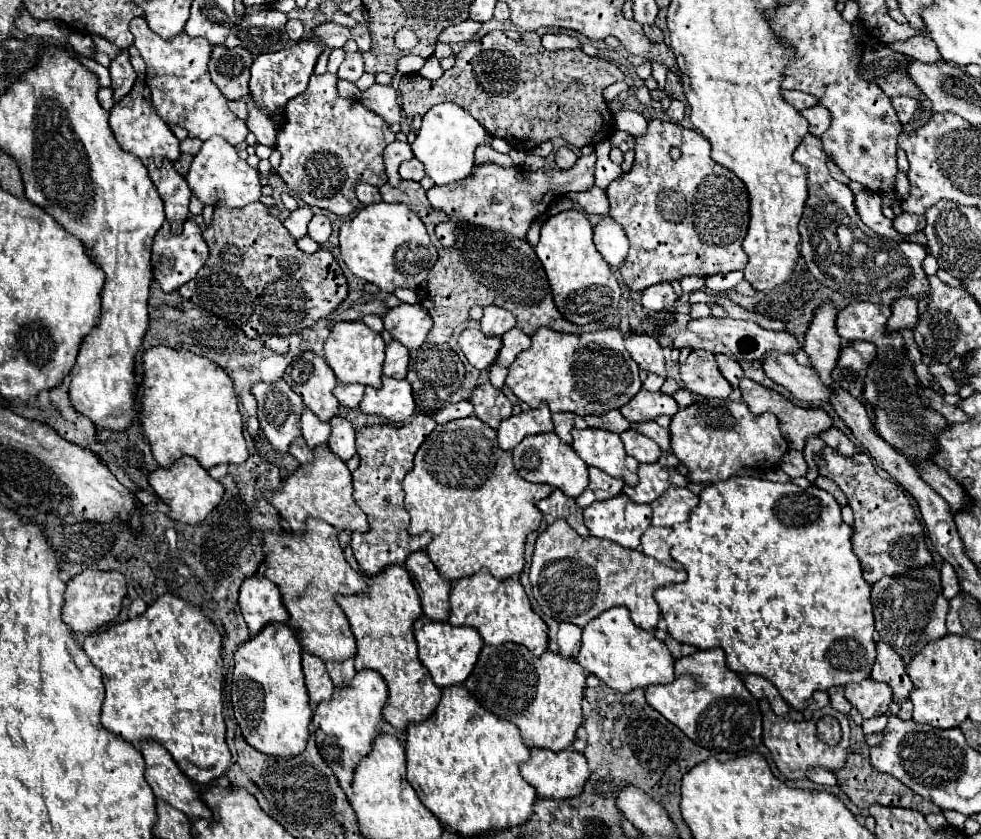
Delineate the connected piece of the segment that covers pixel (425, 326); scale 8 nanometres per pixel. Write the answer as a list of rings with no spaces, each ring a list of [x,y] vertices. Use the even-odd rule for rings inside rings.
[[[404,303],[386,313],[384,327],[406,349],[418,349],[426,341],[426,335],[432,329],[432,321],[426,309],[420,305]]]

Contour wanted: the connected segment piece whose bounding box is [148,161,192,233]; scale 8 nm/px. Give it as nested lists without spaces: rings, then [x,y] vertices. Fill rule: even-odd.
[[[164,161],[160,169],[154,163],[150,163],[148,173],[164,201],[166,219],[172,225],[172,233],[180,233],[184,221],[190,217],[188,203],[190,203],[192,191],[188,187],[186,179],[174,169],[174,165],[170,161]]]

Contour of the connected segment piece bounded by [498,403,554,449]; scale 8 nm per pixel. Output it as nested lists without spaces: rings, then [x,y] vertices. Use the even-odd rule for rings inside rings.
[[[540,403],[538,409],[504,419],[498,427],[498,443],[502,449],[514,449],[524,437],[548,433],[552,429],[552,413],[546,403]]]

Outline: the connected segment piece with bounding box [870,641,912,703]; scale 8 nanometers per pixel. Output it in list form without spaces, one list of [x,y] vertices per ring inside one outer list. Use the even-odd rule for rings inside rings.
[[[878,641],[876,645],[876,661],[872,665],[872,673],[870,677],[874,681],[884,681],[892,687],[892,695],[896,703],[902,703],[904,699],[908,699],[908,693],[912,691],[912,681],[906,673],[906,663],[902,661],[902,657],[884,641]]]

